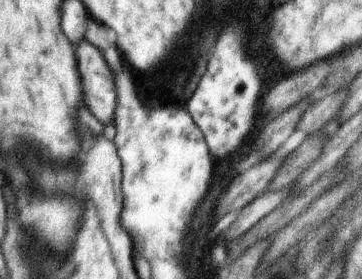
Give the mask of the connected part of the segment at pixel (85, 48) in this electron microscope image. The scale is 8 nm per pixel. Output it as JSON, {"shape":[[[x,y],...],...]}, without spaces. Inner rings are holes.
{"shape":[[[83,41],[77,51],[81,51],[81,75],[85,75],[85,91],[89,91],[91,111],[101,123],[113,123],[119,97],[115,75],[101,49],[93,43]]]}

